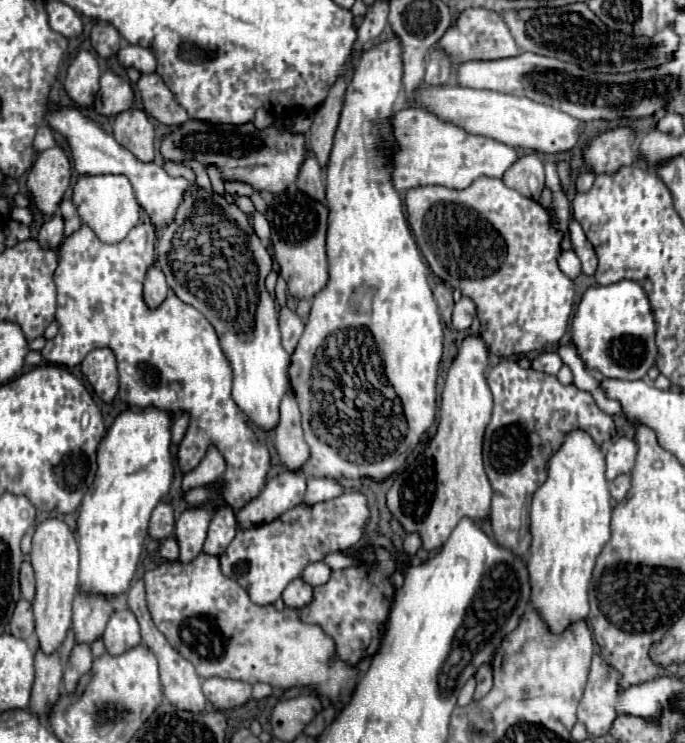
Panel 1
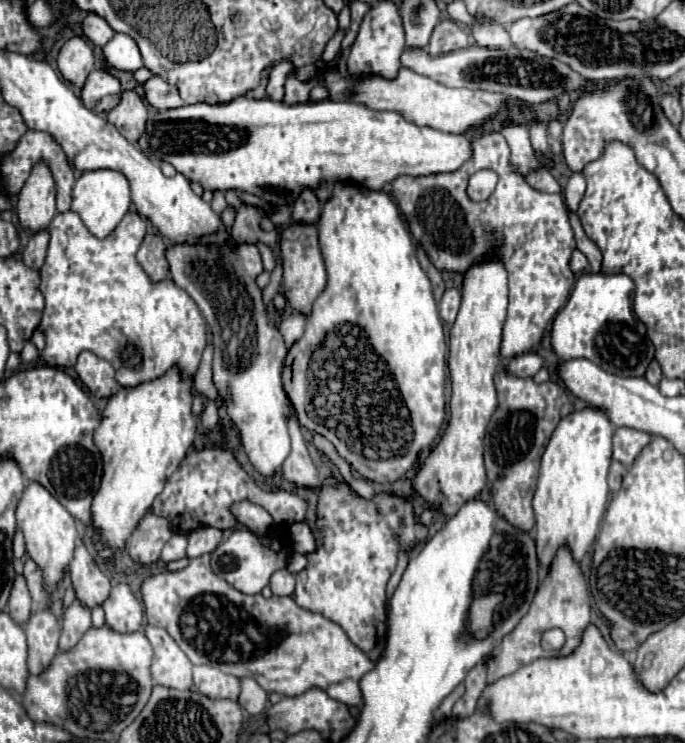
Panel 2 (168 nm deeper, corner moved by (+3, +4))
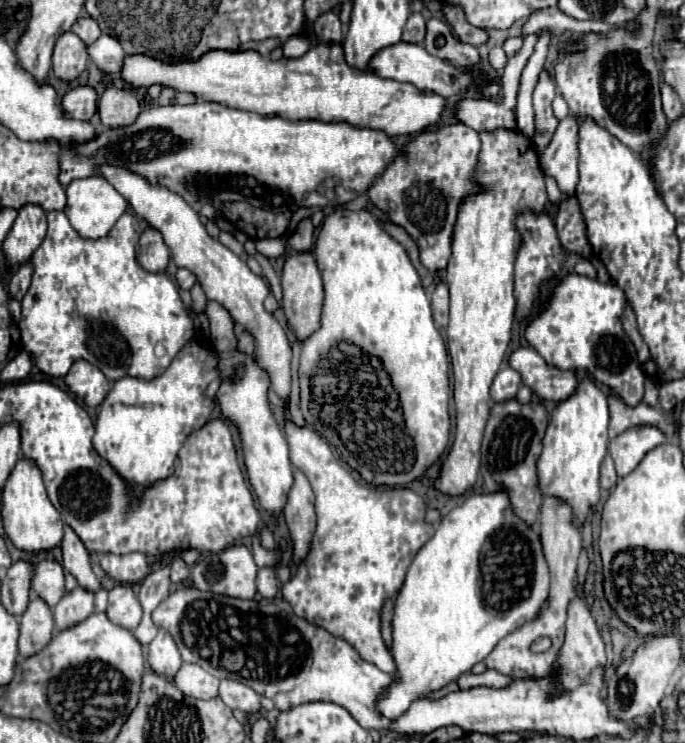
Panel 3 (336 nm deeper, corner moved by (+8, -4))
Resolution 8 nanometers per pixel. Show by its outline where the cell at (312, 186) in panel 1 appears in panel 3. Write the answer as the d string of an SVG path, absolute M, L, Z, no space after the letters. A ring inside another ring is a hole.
M301 220L295 234L289 238L289 246L295 252L309 252L313 248L313 230L311 220Z

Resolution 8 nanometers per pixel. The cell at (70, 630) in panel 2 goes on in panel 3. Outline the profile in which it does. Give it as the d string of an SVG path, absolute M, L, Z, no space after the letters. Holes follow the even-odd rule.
M73 588L67 596L61 598L61 602L55 606L55 624L57 630L65 630L81 620L85 620L87 616L93 614L93 592L89 592L87 588Z

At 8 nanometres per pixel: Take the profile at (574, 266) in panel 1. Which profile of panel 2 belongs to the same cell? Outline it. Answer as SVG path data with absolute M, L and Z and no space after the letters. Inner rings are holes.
M574 250L574 252L572 252L570 270L572 270L572 272L584 272L584 270L588 270L588 260L586 260L586 256L584 256L580 250Z

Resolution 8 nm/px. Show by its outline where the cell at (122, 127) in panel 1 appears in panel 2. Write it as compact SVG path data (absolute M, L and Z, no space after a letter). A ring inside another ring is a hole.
M134 90L124 92L122 102L108 112L110 124L114 124L118 132L122 132L122 136L126 136L126 140L130 140L132 144L136 144L144 134L146 118L148 118L146 106Z

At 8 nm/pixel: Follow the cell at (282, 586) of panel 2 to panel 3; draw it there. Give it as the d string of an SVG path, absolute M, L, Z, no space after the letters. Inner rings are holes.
M259 568L257 572L257 592L263 598L275 598L277 596L277 578L273 568Z

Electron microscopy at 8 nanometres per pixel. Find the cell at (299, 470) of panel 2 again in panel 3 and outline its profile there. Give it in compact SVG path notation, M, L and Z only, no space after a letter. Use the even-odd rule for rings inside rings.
M295 472L295 484L289 492L289 502L285 506L285 520L293 542L293 562L301 564L309 554L309 544L315 532L315 510L313 510L313 490L303 472Z

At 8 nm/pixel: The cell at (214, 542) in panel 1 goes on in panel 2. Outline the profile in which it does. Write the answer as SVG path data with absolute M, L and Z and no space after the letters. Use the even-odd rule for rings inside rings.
M202 526L194 532L190 532L188 538L188 558L198 558L202 554L214 552L222 540L222 530L212 528L212 526Z

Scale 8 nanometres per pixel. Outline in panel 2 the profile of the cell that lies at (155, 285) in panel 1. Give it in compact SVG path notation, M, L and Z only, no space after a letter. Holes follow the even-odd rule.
M148 234L136 254L140 266L150 276L152 282L162 282L170 274L164 258L164 250L166 250L166 242L158 234Z

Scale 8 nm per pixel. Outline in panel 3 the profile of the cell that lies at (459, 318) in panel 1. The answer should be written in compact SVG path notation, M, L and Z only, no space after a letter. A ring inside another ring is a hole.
M439 282L433 296L431 296L431 306L433 306L433 320L437 326L447 326L449 322L449 290L447 284Z

